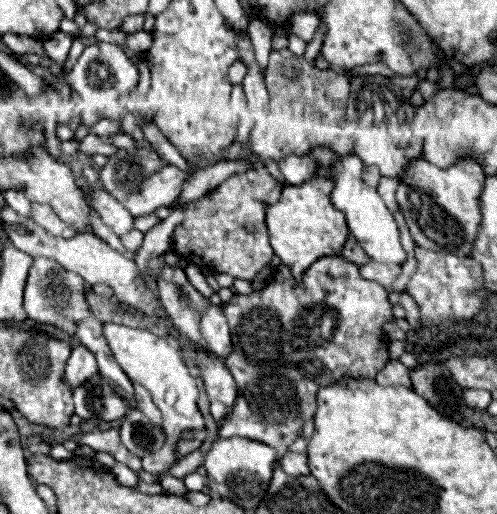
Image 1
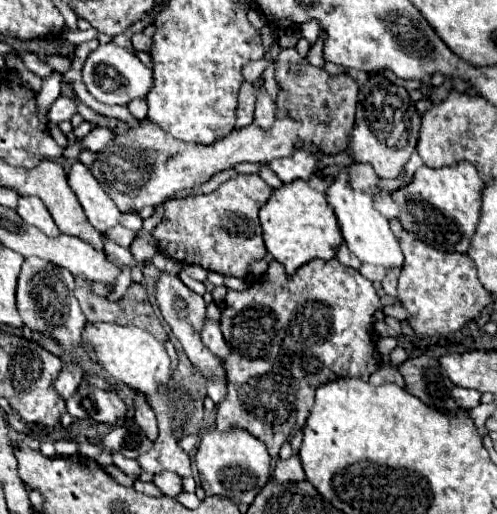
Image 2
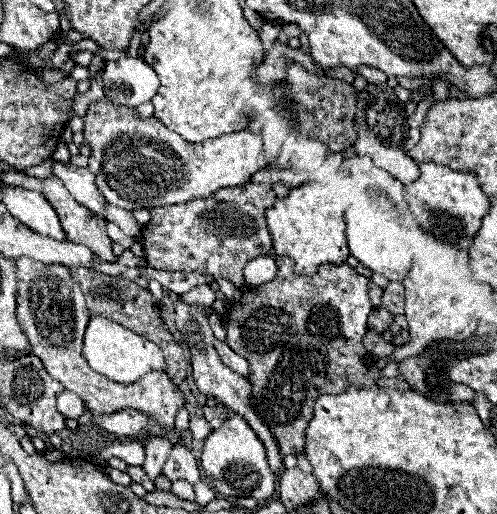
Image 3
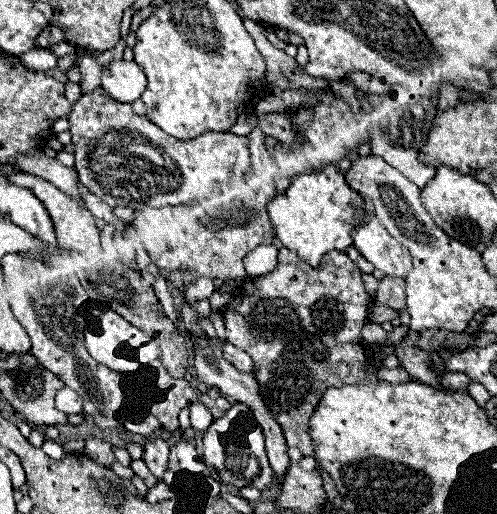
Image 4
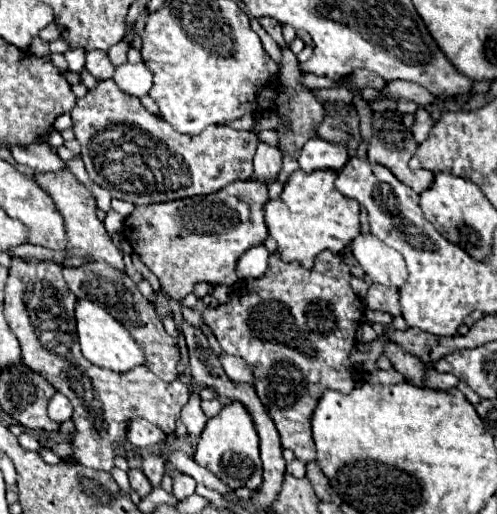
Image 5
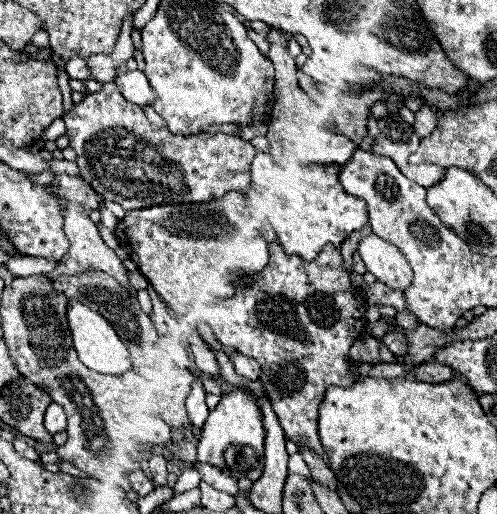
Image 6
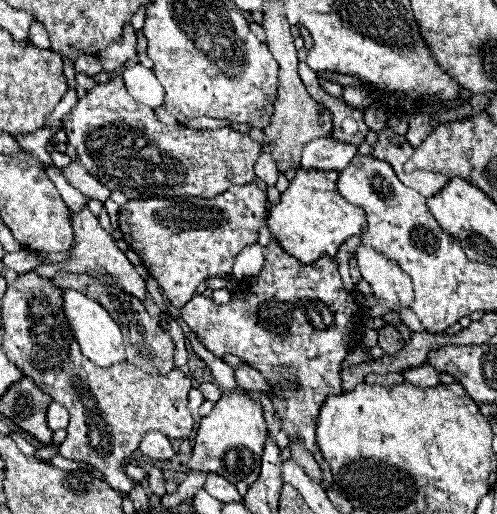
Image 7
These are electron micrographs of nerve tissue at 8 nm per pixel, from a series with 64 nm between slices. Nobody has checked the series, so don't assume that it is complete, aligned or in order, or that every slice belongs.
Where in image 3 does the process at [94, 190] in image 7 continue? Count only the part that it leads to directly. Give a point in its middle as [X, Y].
[82, 228]

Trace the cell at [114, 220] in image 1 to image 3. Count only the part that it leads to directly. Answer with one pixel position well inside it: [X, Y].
[82, 185]

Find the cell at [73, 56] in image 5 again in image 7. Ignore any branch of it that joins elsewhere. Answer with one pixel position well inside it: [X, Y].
[88, 65]

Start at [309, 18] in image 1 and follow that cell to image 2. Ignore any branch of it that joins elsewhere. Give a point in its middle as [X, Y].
[311, 30]

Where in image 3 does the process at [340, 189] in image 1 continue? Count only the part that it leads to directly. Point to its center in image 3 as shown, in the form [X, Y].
[370, 242]

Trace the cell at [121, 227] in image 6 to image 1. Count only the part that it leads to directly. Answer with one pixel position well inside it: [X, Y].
[226, 231]

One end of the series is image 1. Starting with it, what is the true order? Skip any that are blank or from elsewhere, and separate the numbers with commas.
1, 2, 3, 4, 5, 6, 7

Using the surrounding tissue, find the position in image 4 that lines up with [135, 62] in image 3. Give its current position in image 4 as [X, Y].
[124, 60]

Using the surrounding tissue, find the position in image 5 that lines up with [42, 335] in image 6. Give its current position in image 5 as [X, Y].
[45, 329]

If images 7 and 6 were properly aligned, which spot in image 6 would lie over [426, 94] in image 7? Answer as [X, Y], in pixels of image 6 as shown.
[429, 88]

